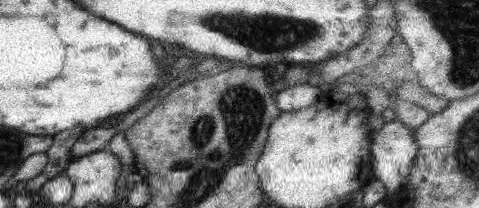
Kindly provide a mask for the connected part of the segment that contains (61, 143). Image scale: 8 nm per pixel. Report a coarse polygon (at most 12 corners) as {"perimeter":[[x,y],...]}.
{"perimeter":[[83,128],[52,136],[41,174],[26,181],[31,190],[64,173],[71,145]]}

